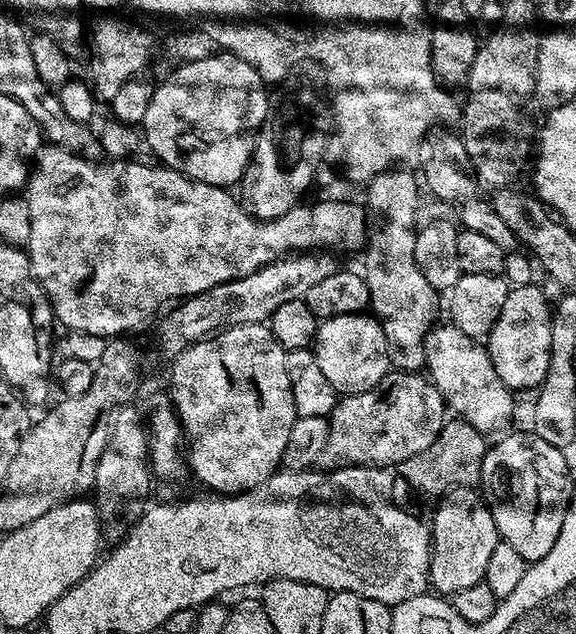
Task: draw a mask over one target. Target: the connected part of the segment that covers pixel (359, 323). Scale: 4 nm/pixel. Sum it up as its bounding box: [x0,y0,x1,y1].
[311,314,391,396]

